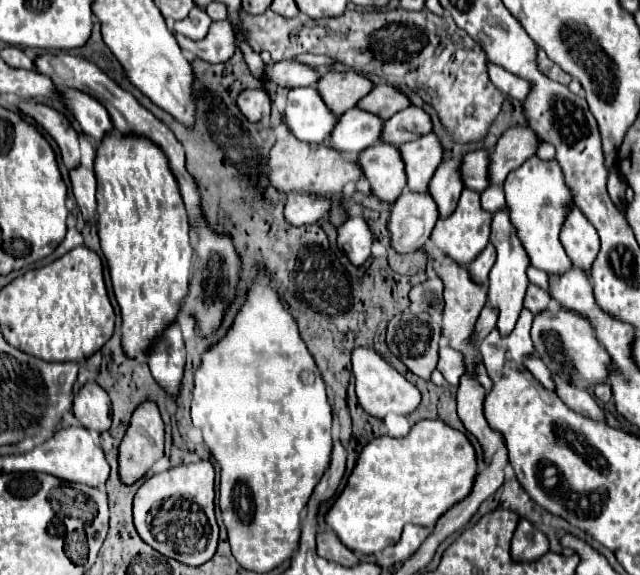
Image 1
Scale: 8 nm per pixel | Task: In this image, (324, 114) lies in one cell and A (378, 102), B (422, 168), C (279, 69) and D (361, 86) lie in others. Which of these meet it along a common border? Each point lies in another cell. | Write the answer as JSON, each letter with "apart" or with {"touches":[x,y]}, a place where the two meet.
{"A":"apart","B":"apart","C":{"touches":[302,86]},"D":{"touches":[325,102]}}

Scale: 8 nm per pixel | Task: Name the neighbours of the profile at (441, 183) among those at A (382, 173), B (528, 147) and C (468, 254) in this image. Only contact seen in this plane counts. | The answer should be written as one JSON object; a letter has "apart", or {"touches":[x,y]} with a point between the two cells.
{"A":"apart","B":"apart","C":{"touches":[455,206]}}

